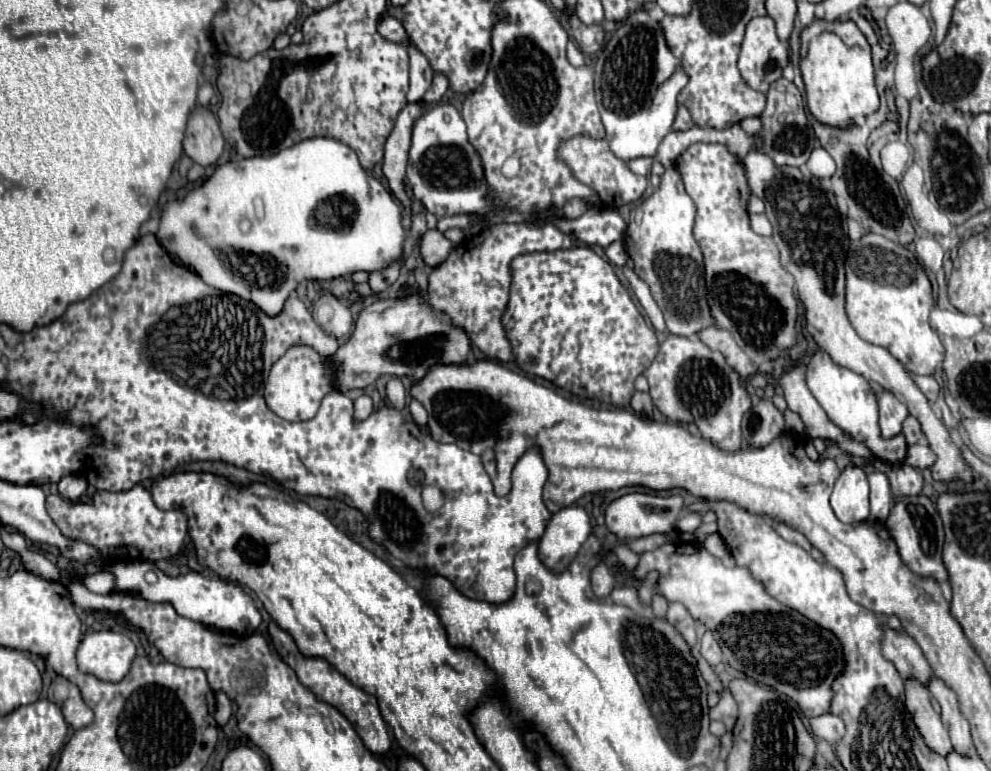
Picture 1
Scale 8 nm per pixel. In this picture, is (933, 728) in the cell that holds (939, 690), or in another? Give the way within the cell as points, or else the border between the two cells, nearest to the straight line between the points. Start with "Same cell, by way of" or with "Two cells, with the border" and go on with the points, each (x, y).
Two cells, with the border (940, 714), (943, 725), (949, 732), (949, 737), (951, 738), (951, 743), (953, 744), (954, 750)

